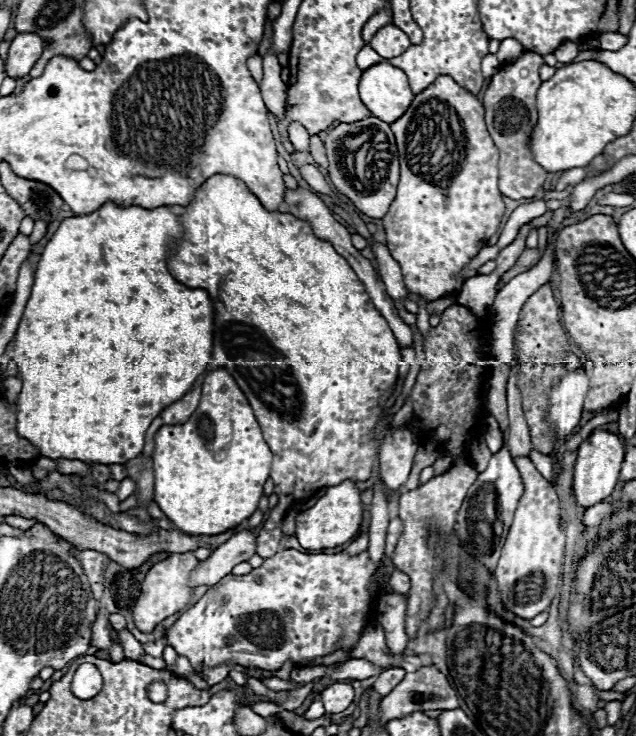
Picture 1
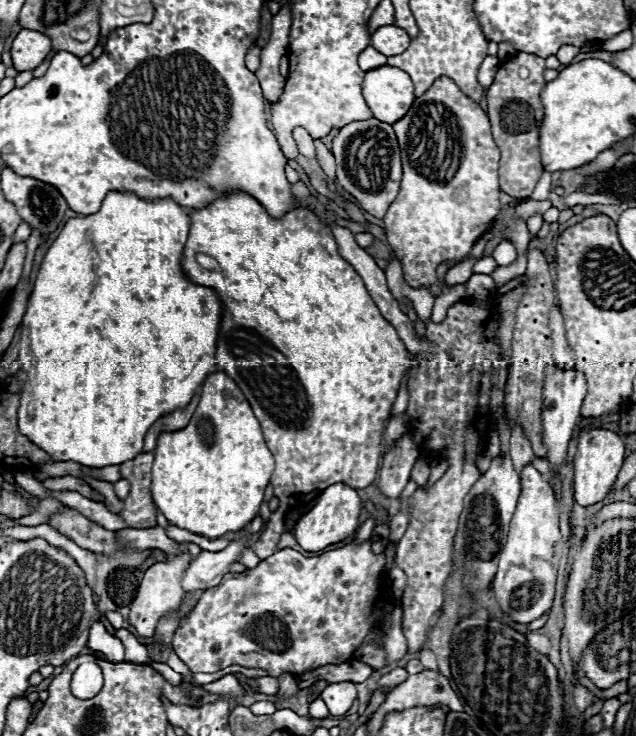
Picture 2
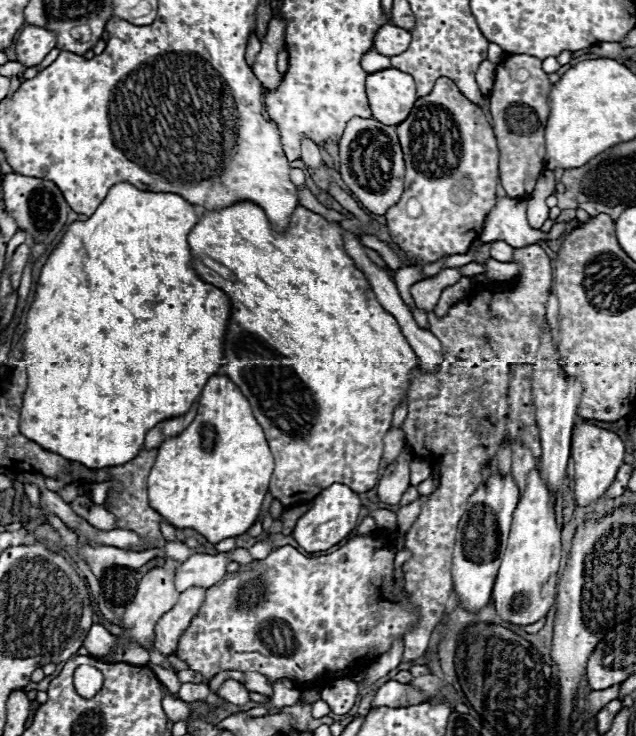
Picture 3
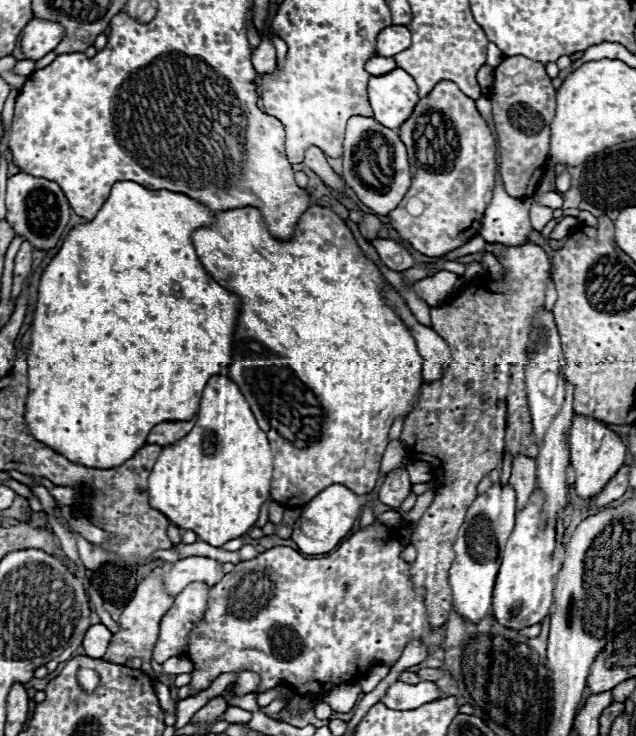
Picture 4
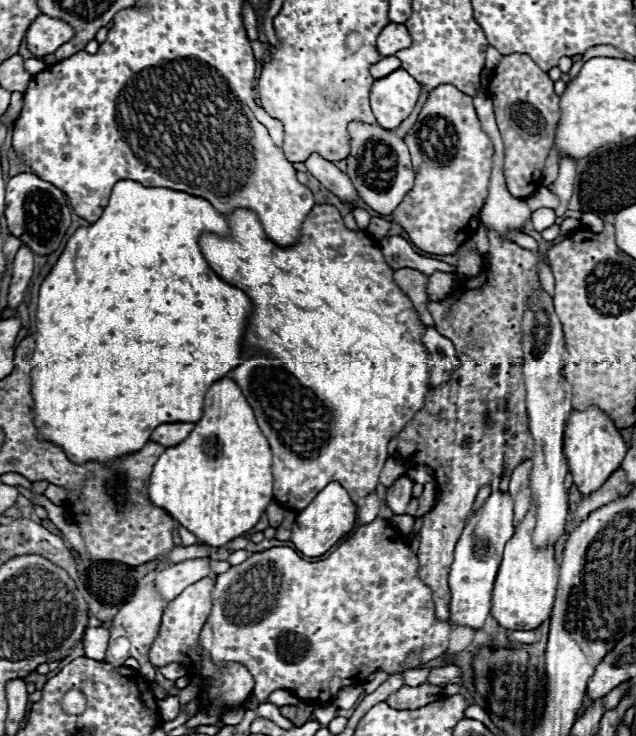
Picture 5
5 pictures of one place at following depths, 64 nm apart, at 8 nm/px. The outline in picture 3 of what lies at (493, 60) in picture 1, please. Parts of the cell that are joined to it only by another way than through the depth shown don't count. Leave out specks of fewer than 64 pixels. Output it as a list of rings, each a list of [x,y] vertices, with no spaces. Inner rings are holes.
[[[484,60],[484,62],[480,64],[478,72],[476,72],[476,82],[478,82],[478,86],[480,86],[480,90],[482,90],[484,96],[488,96],[490,90],[492,90],[494,74],[496,74],[496,64],[492,64],[492,62],[488,62],[488,60]]]

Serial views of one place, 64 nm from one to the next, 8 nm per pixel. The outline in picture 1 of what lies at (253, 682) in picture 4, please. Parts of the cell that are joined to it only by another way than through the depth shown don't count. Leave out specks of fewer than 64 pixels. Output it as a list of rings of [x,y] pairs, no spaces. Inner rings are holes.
[[[272,676],[272,678],[264,678],[264,680],[262,680],[262,684],[264,684],[268,690],[272,690],[272,692],[296,690],[296,688],[300,688],[300,686],[302,686],[302,684],[296,684],[296,682],[284,682],[284,680],[276,678],[276,676]]]

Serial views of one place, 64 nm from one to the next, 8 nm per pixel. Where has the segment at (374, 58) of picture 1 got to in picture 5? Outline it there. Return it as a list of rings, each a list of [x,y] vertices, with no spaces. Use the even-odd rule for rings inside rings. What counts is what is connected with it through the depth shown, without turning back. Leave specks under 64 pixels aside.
[[[384,56],[382,60],[378,60],[376,64],[370,66],[370,74],[374,78],[384,78],[384,76],[388,76],[400,68],[402,68],[402,62],[396,56]]]

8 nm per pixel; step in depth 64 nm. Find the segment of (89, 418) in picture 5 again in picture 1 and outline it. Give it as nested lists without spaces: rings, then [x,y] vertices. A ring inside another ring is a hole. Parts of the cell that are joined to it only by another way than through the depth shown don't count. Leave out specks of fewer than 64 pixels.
[[[106,202],[100,210],[86,214],[86,216],[72,216],[66,218],[52,240],[46,244],[44,254],[38,262],[36,280],[32,286],[32,296],[26,304],[24,316],[16,330],[16,348],[10,354],[12,360],[18,364],[18,378],[22,380],[22,392],[16,402],[16,430],[22,438],[30,440],[42,456],[58,460],[82,460],[86,464],[124,464],[138,454],[142,454],[144,434],[150,422],[160,416],[172,402],[178,402],[192,390],[194,382],[200,374],[206,372],[206,366],[212,356],[212,322],[214,310],[212,300],[206,290],[202,288],[188,288],[180,284],[168,270],[168,256],[172,252],[172,244],[178,244],[184,236],[184,226],[180,214],[172,210],[172,206],[158,206],[158,208],[140,208],[140,206],[118,206],[114,202]]]

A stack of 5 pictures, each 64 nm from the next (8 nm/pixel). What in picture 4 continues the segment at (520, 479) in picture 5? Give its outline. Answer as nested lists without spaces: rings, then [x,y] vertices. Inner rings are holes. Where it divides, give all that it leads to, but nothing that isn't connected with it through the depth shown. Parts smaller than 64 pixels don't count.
[[[522,454],[514,458],[510,486],[516,492],[516,508],[520,512],[528,504],[528,498],[532,496],[532,490],[536,488],[536,464],[532,458]]]

